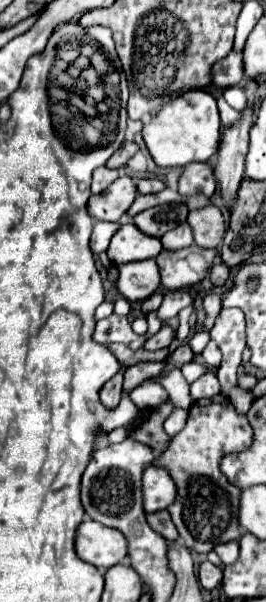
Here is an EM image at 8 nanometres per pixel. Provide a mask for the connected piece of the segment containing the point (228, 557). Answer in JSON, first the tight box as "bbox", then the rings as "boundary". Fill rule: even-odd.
{"bbox":[215,540,239,566],"boundary":[[[231,540],[231,542],[225,542],[225,544],[215,546],[215,552],[223,560],[223,564],[227,566],[227,564],[233,564],[237,560],[237,556],[239,556],[239,544],[235,540]]]}

